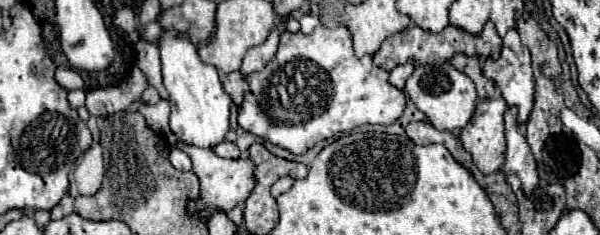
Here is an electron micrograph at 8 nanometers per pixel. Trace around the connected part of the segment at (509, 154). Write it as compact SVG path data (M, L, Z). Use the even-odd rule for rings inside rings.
M510 106L504 114L506 122L506 162L504 172L518 172L522 180L524 194L532 194L532 190L538 186L538 164L530 150L530 144L526 140L526 130L522 124L516 122L518 108Z

